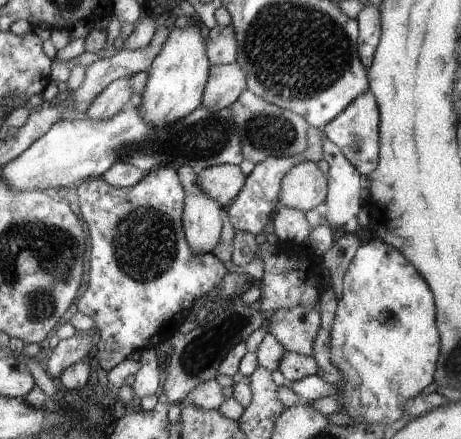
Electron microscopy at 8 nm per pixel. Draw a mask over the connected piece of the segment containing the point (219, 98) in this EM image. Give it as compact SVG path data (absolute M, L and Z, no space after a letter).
M234 62L229 65L213 65L201 106L206 106L214 112L228 108L246 89L246 74L239 64Z

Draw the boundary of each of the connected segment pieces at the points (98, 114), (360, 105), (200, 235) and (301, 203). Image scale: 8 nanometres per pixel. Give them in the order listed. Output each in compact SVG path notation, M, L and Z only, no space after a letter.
M119 78L108 84L92 100L83 116L94 118L94 120L108 120L108 118L112 118L121 109L129 107L132 94L128 78Z
M368 91L362 94L345 111L342 111L336 119L331 120L323 128L325 138L331 140L342 154L348 158L352 166L365 178L377 170L378 160L381 159L381 111L376 97Z
M188 165L176 169L178 176L186 180L185 192L190 192L190 200L186 200L186 240L190 240L190 248L195 253L212 254L221 243L224 209L198 186L195 169Z
M300 162L290 168L280 184L278 203L306 212L327 199L328 181L315 162Z

